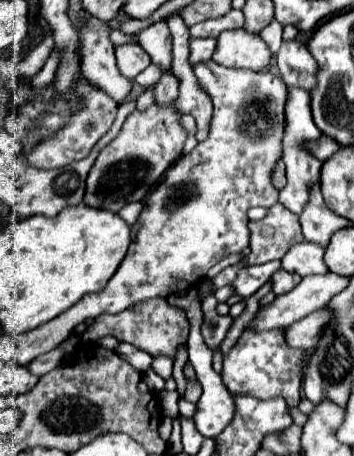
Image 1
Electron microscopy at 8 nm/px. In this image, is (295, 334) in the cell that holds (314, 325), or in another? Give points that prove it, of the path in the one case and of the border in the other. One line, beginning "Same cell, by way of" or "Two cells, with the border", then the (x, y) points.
Same cell, by way of (304, 329)

